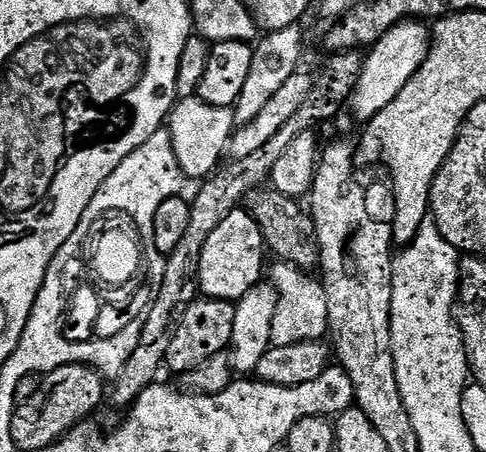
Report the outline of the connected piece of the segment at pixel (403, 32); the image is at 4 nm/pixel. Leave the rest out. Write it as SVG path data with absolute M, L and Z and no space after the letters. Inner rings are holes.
M418 19L402 21L388 30L365 54L362 73L348 97L348 106L359 117L359 122L371 121L377 113L384 111L384 107L388 107L388 103L392 103L392 99L404 91L404 83L408 83L408 79L412 79L412 75L416 75L424 63L430 50L431 30L422 25L425 24Z

